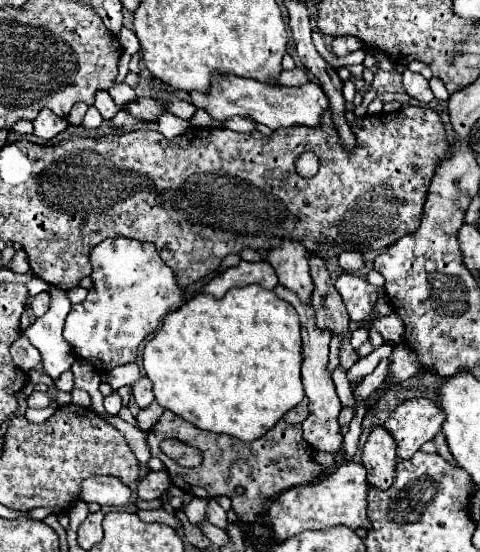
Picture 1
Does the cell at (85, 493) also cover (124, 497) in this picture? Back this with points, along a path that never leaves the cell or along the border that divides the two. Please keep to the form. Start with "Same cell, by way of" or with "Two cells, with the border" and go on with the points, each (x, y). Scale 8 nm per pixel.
Same cell, by way of (105, 493)

